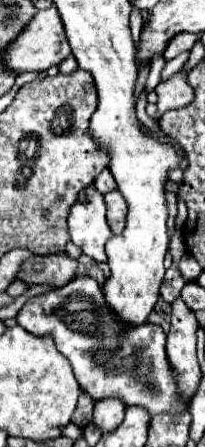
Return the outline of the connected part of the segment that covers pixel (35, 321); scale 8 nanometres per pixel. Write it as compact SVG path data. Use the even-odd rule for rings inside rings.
M74 278L62 288L30 298L20 308L16 322L18 326L36 336L52 334L58 350L70 360L78 384L94 400L116 396L122 398L126 406L134 404L146 408L152 416L184 410L178 396L176 376L172 374L170 364L166 360L166 334L162 332L162 328L148 322L134 328L122 326L114 318L112 310L106 306L102 290L94 278ZM98 344L118 348L106 368L98 368L94 364L92 350Z

